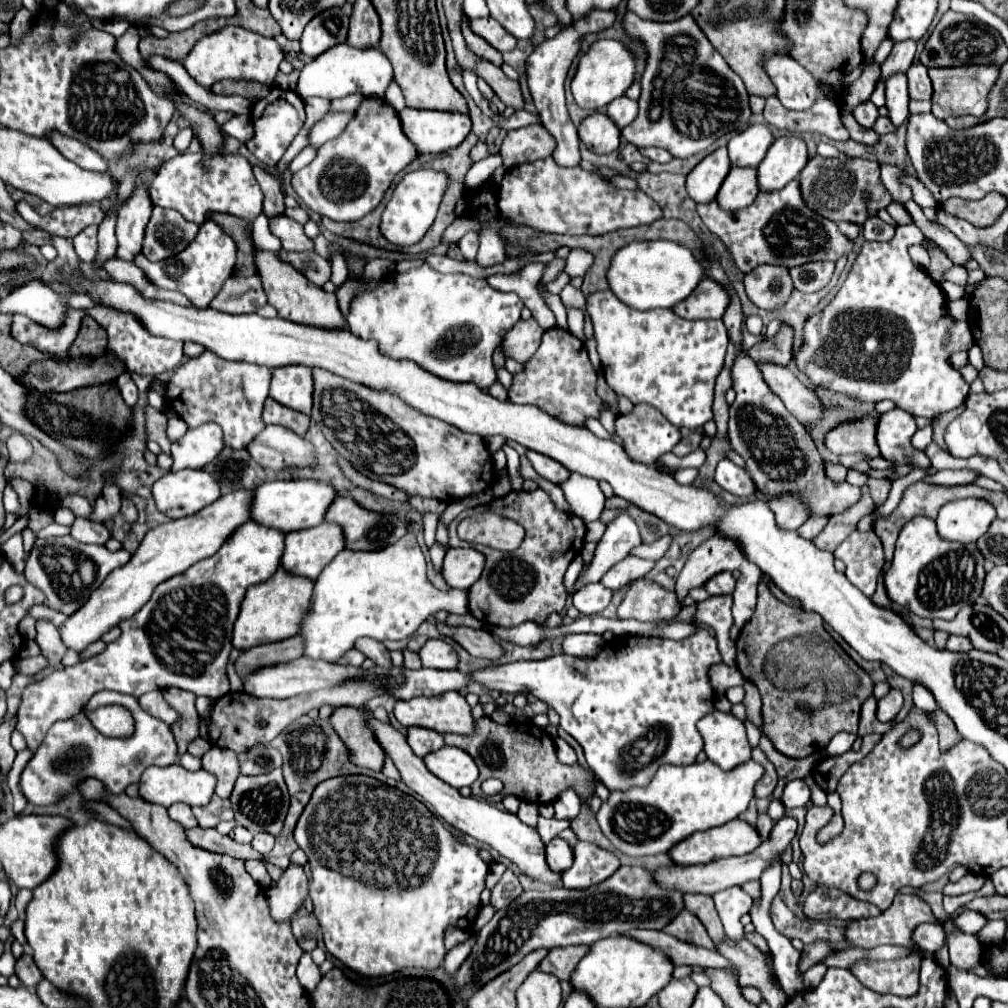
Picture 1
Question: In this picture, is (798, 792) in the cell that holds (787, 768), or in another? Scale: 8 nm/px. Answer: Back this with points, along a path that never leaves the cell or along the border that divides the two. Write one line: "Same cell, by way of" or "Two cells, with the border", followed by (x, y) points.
Two cells, with the border (779, 799), (781, 797), (781, 794), (783, 793), (784, 787), (786, 787), (786, 785), (790, 781), (793, 781), (794, 779), (803, 779)

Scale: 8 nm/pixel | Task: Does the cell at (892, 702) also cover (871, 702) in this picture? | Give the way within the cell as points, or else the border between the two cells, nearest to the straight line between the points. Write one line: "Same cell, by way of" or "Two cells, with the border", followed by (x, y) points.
Two cells, with the border (878, 700), (878, 721), (881, 721), (882, 723), (894, 721)

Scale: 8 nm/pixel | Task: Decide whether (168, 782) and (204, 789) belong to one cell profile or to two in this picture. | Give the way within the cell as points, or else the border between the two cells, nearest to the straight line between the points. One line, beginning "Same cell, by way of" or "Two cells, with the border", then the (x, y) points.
Same cell, by way of (167, 785)

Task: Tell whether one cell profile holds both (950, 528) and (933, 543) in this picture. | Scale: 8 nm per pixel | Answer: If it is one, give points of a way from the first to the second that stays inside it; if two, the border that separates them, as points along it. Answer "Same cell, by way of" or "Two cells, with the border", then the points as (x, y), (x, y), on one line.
Two cells, with the border (935, 520), (938, 533), (943, 538), (946, 538), (948, 541), (959, 541), (960, 543), (965, 544), (976, 542)

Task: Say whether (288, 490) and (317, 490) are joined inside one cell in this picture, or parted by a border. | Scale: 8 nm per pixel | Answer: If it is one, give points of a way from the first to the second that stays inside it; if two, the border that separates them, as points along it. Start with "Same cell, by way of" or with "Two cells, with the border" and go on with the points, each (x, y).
Same cell, by way of (303, 490)

